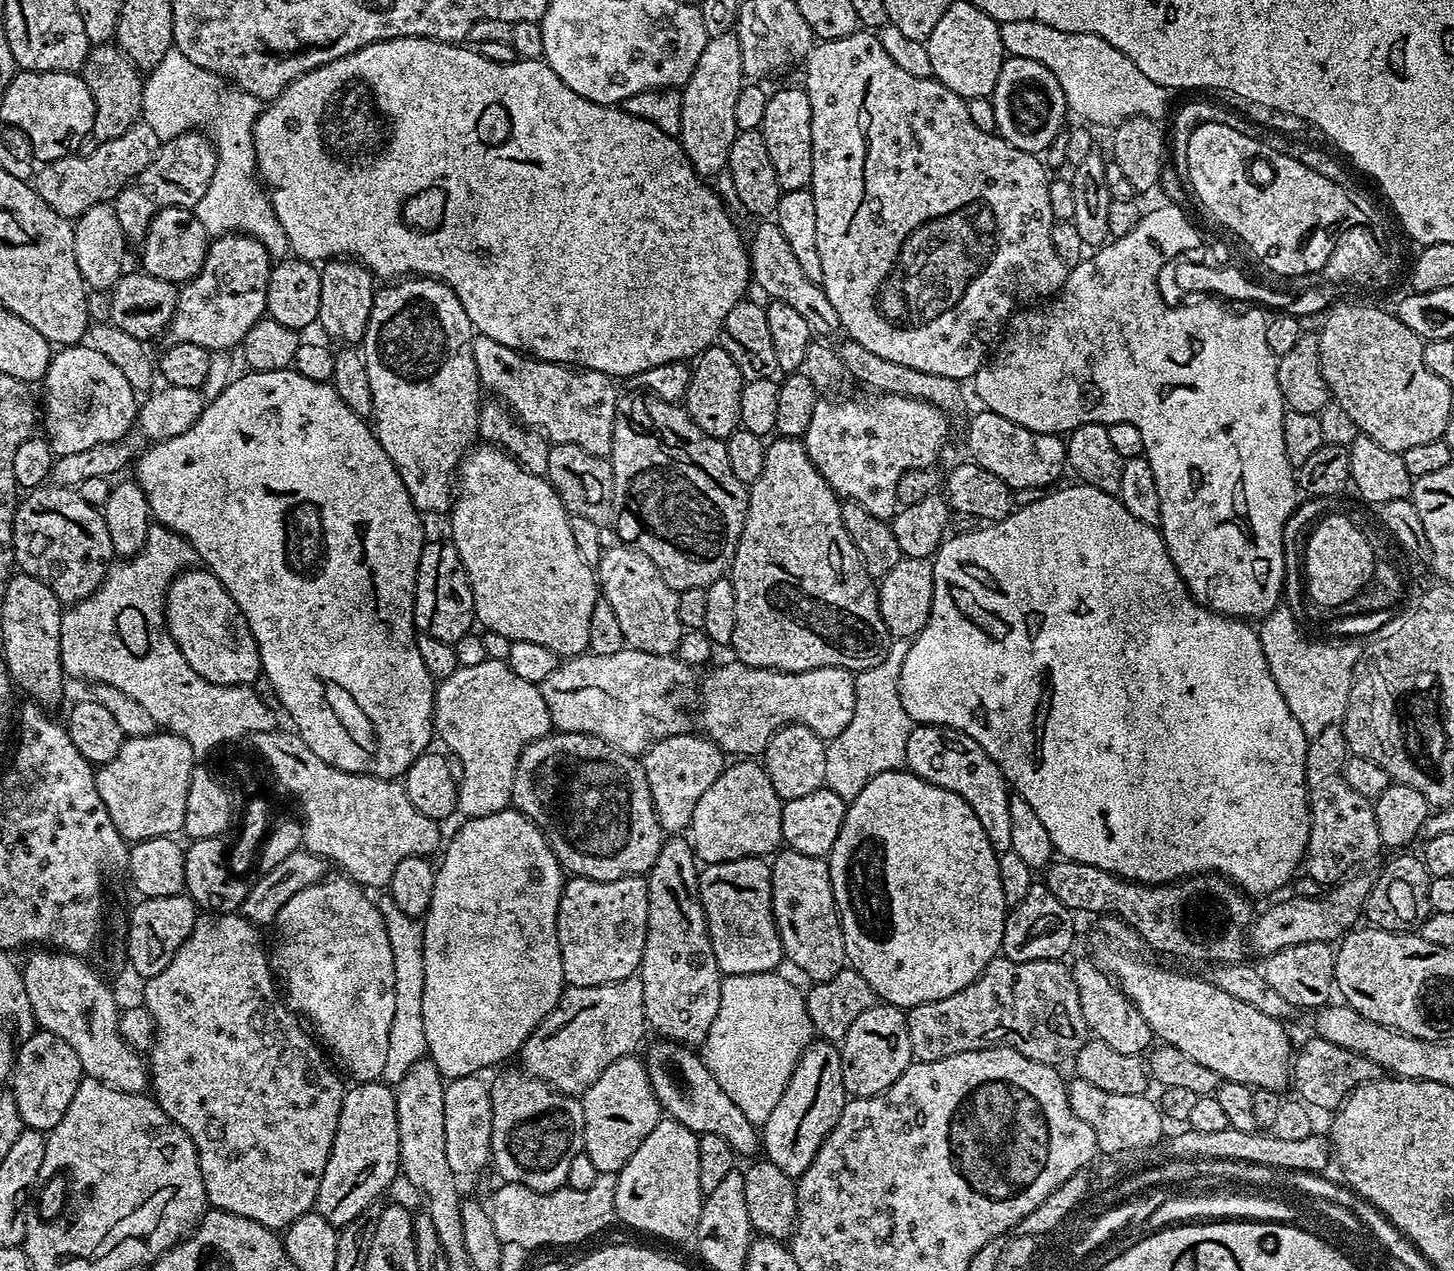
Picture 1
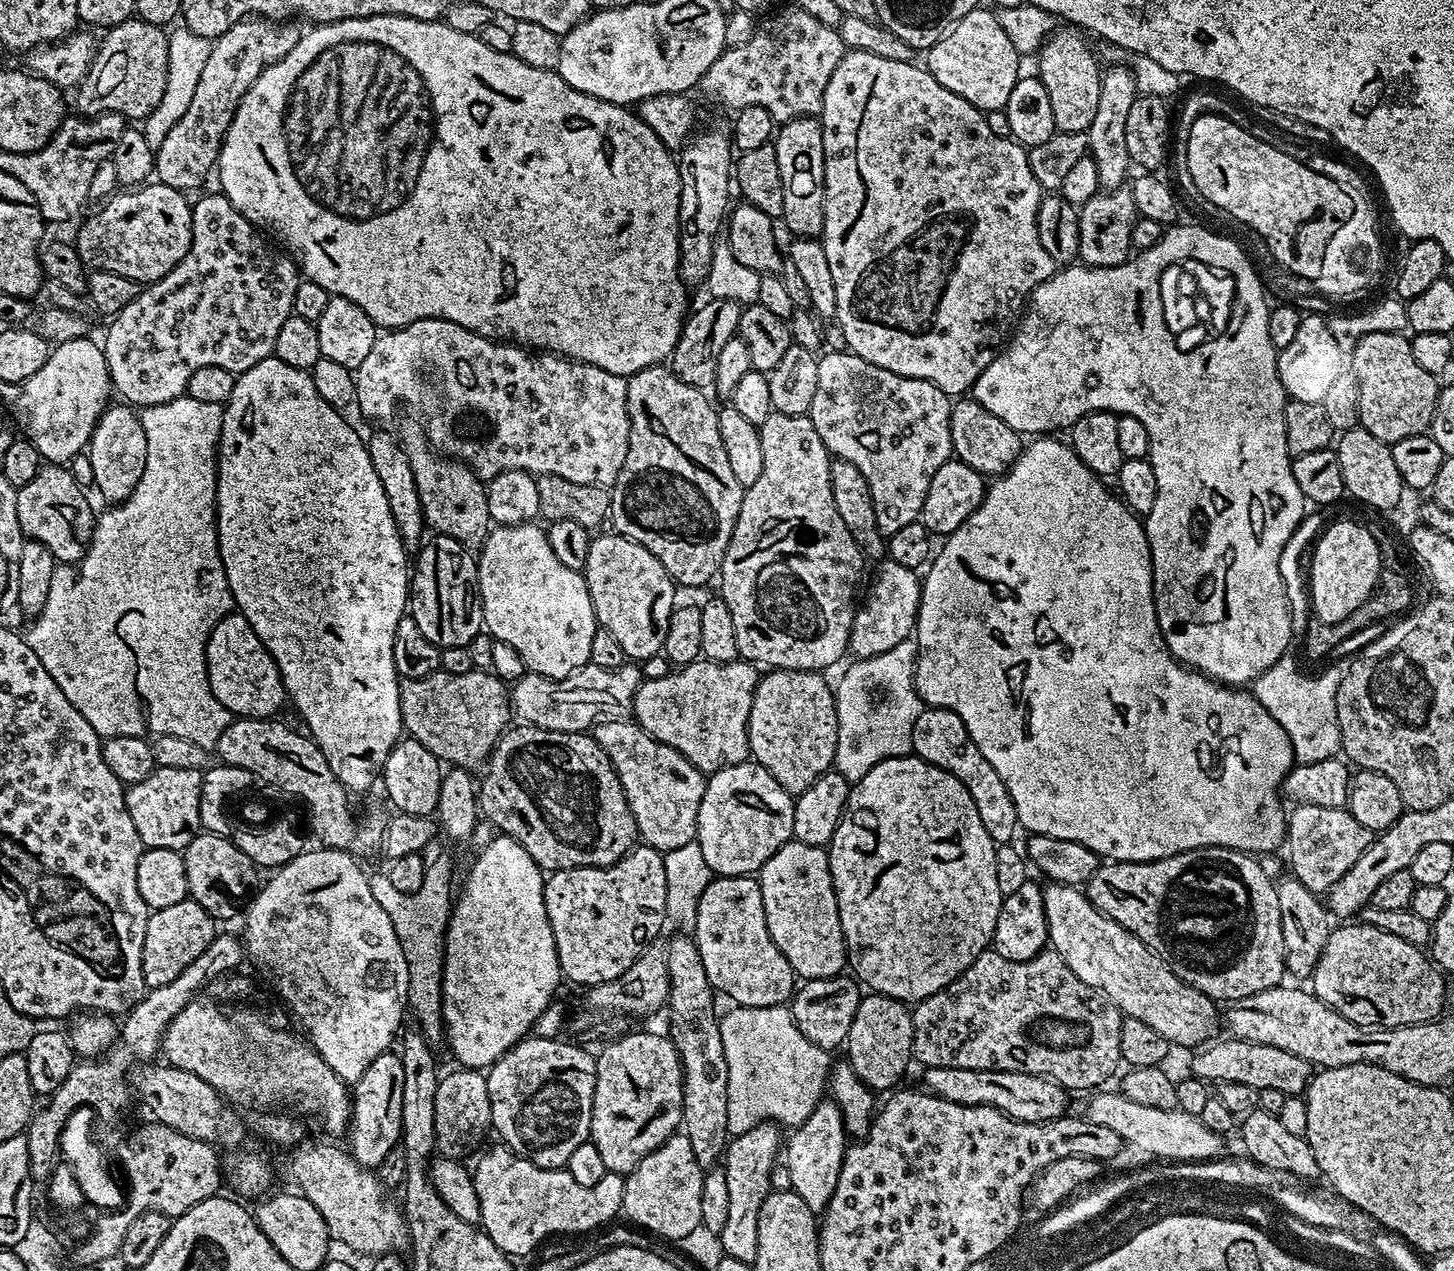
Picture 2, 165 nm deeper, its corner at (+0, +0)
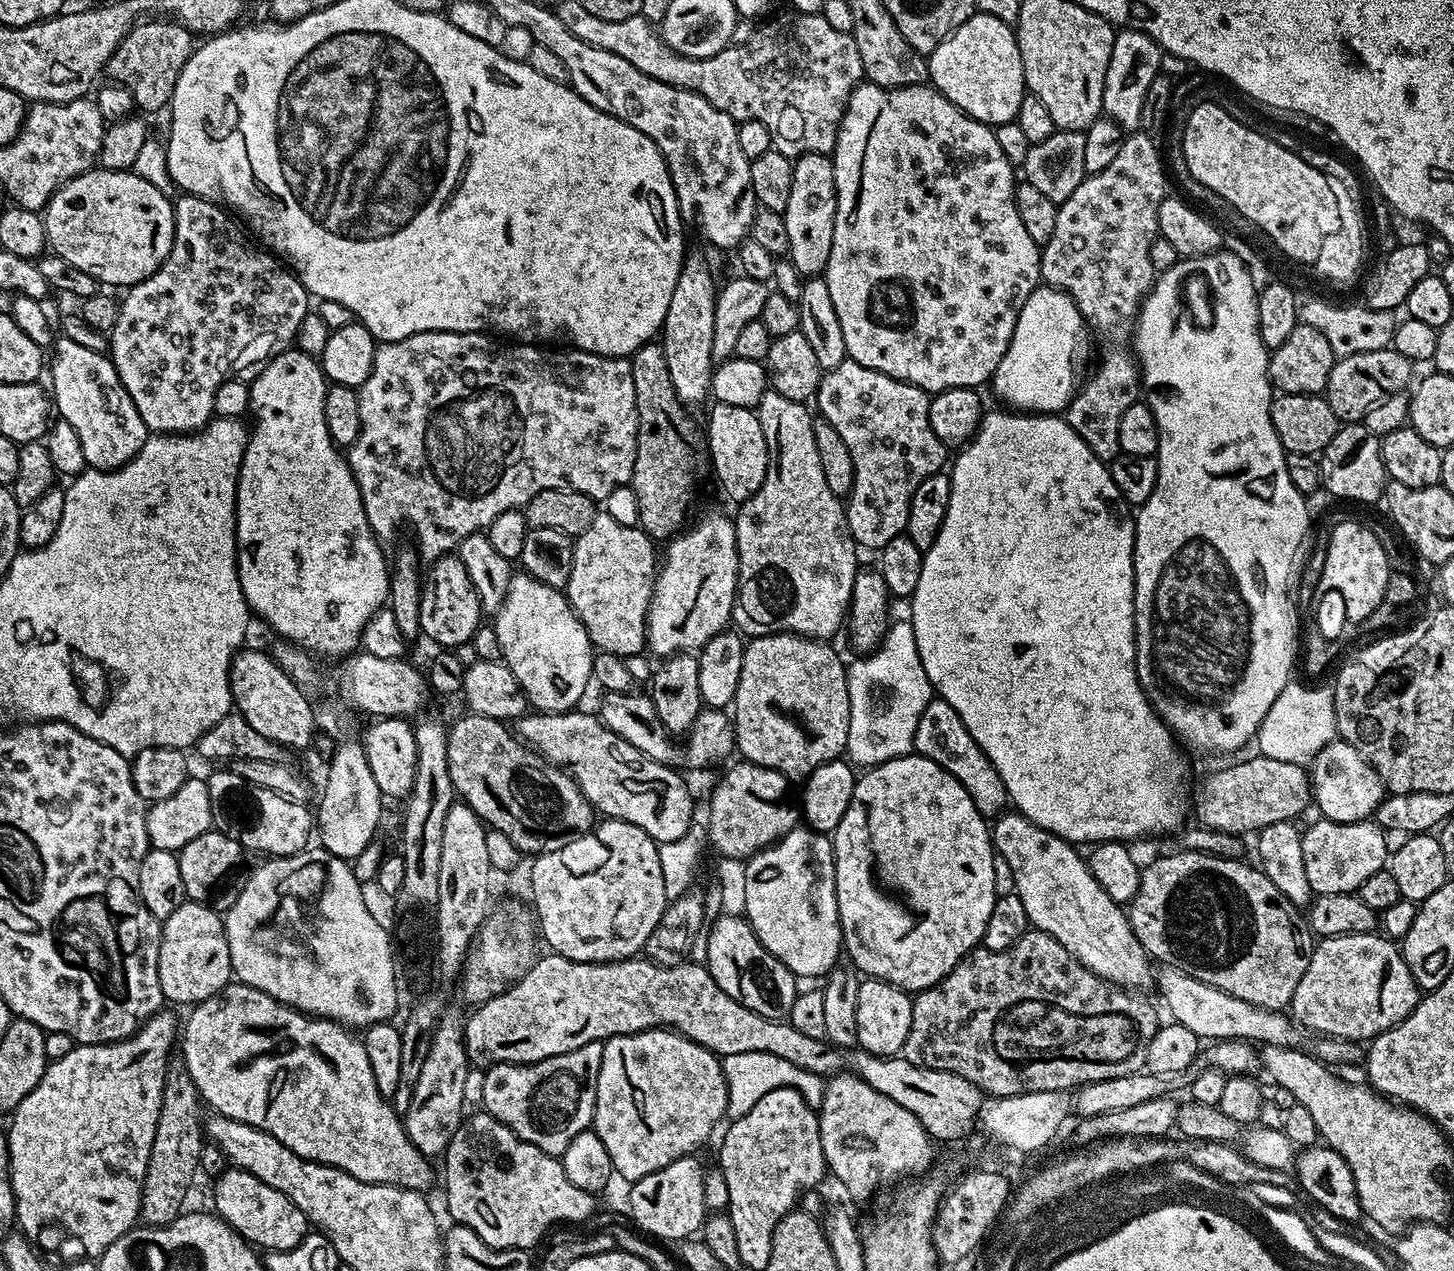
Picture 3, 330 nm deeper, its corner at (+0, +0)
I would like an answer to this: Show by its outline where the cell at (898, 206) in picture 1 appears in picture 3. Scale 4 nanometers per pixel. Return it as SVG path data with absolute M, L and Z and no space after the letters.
M861 82L850 94L848 109L844 111L836 145L830 155L836 183L836 225L834 242L830 246L830 262L822 278L828 283L830 299L834 301L834 311L842 325L842 338L846 338L848 356L870 370L878 370L890 378L918 386L929 394L951 388L979 389L980 384L987 385L994 370L998 370L998 362L1002 362L1002 354L1006 354L1010 346L1010 338L1026 298L1030 298L1032 291L1041 283L1041 245L1030 238L1026 226L1022 226L1022 218L1018 218L1018 176L1012 173L1015 172L1014 166L1006 154L1002 154L995 131L981 120L970 118L937 88L928 84L883 88Z

